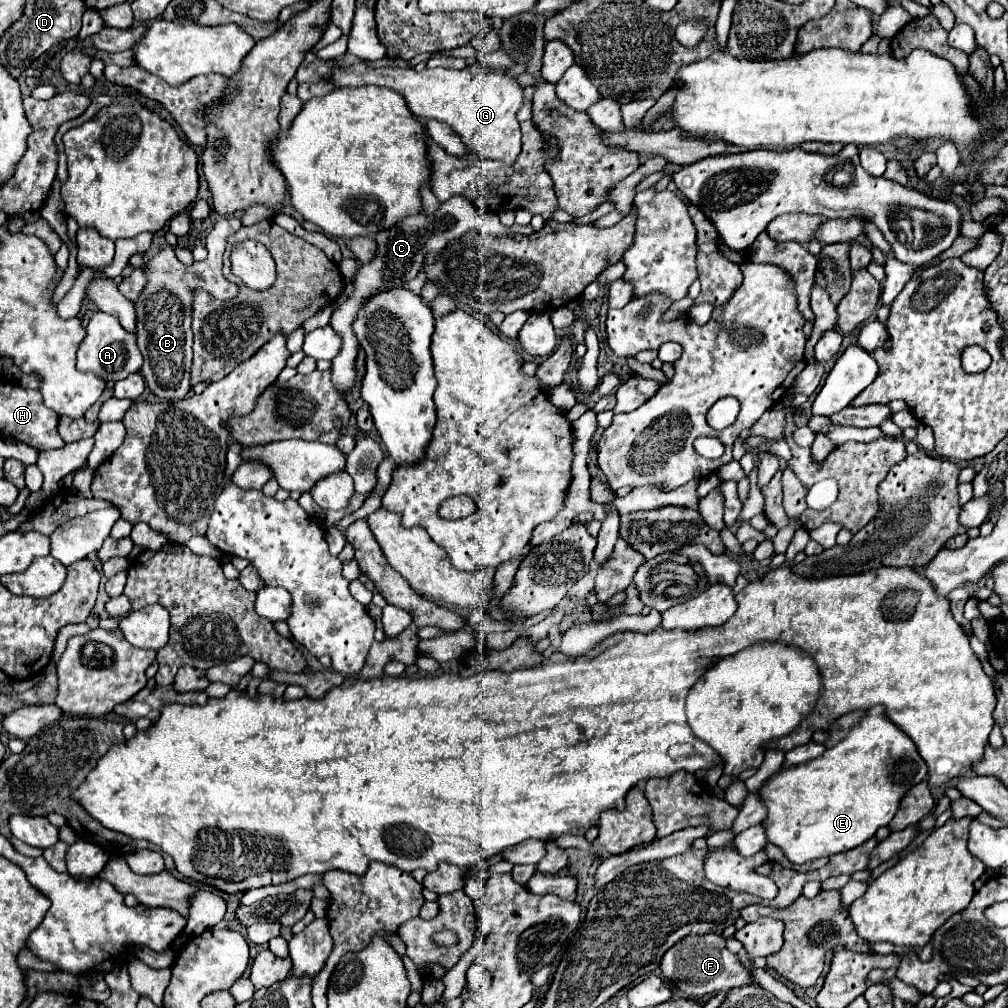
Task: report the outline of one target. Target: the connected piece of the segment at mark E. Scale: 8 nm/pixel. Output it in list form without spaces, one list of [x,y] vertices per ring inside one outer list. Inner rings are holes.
[[[882,706],[870,708],[864,720],[834,748],[818,756],[812,762],[792,766],[774,774],[762,784],[760,796],[768,806],[768,816],[764,820],[768,840],[784,850],[788,860],[794,864],[804,864],[814,858],[832,856],[838,852],[852,850],[864,840],[872,838],[878,828],[888,826],[900,808],[904,792],[928,778],[928,766],[916,750],[912,738],[896,728],[896,724],[886,716]]]

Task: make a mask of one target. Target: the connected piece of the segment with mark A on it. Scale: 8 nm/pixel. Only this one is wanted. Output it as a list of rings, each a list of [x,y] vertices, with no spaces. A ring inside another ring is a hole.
[[[96,312],[86,326],[86,338],[80,342],[76,368],[80,368],[80,372],[92,372],[104,382],[118,382],[124,380],[128,374],[138,372],[140,366],[142,354],[136,346],[136,336],[126,332],[114,316],[106,312]]]

